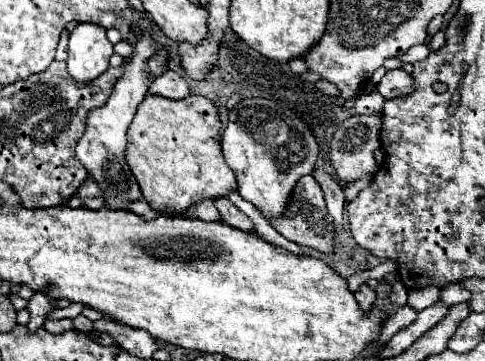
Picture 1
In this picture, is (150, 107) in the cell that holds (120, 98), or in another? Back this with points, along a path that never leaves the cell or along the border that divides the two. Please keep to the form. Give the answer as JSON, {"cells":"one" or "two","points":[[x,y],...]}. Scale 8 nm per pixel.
{"cells":"two","points":[[139,186],[125,156],[128,146],[127,132],[136,111],[138,111],[139,104],[143,102],[148,94]]}

